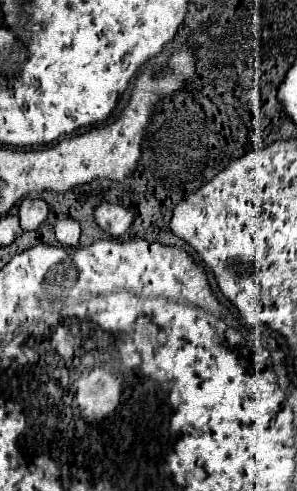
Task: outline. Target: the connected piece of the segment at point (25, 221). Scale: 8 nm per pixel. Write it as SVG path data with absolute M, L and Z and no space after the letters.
M26 197L20 203L18 217L20 217L20 227L24 231L34 231L48 217L48 205L42 199L30 199L30 197Z

